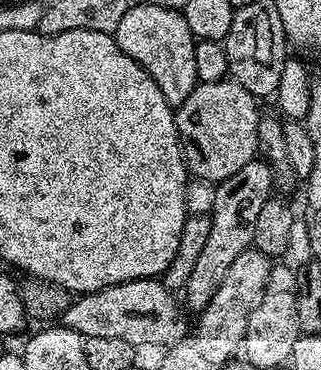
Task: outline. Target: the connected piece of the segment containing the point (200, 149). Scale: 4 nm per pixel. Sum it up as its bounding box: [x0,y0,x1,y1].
[174,79,259,182]

